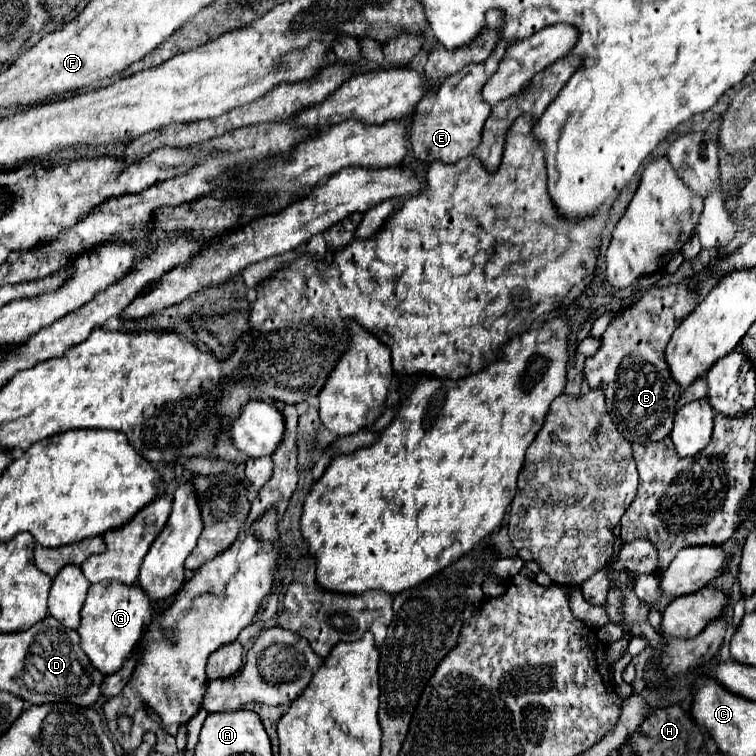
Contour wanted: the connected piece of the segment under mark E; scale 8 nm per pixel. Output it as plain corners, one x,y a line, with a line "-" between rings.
497,44
483,64
465,66
461,72
449,76
449,80
443,80
437,90
429,92
417,104
409,126
415,158
423,162
441,160
445,164
455,164
461,158
467,158
477,148
477,144
481,142
481,128
491,112
491,106
481,100
479,92
483,84
491,78
491,74
497,70
507,46
509,44

